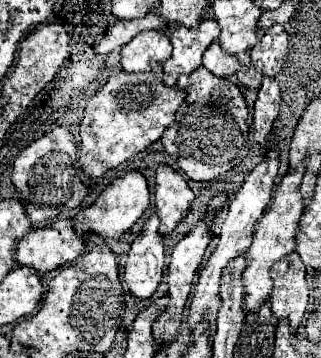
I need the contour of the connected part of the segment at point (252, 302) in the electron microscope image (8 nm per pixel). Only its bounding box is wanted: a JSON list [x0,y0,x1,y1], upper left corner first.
[243,165,303,313]

